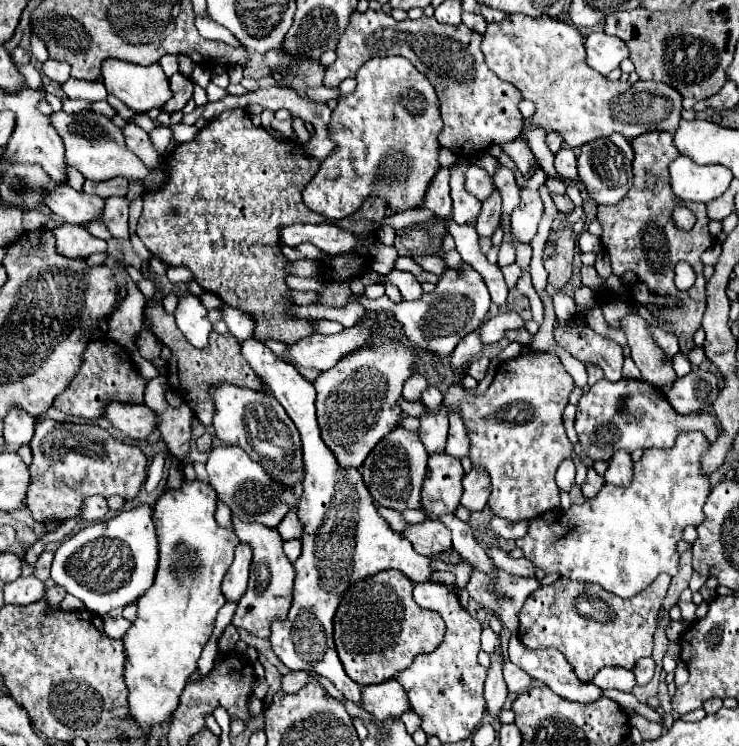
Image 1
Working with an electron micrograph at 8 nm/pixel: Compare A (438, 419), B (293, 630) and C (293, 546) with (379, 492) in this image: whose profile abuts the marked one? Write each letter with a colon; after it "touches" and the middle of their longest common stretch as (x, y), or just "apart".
A: touches (422, 444)
B: touches (367, 487)
C: apart

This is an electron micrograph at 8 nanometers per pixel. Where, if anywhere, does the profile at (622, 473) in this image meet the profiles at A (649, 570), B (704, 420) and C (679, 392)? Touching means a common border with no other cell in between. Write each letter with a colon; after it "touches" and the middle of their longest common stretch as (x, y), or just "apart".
A: touches (624, 486)
B: touches (616, 450)
C: apart

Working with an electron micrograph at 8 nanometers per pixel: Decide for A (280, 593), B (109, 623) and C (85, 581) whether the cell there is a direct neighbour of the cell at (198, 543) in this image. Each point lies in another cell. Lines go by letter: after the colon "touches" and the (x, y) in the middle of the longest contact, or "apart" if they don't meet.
A: touches (236, 536)
B: touches (126, 631)
C: touches (157, 554)

